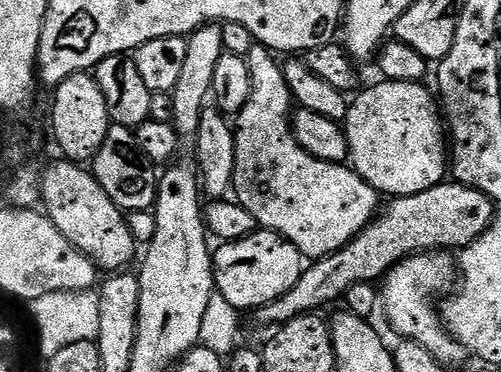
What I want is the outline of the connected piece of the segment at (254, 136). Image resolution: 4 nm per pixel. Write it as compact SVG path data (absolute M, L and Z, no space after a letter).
M254 44L246 56L246 61L250 68L250 84L252 87L250 88L250 96L246 100L246 104L234 118L234 129L236 132L236 143L234 144L234 176L232 177L234 198L235 201L240 203L242 208L246 208L246 212L250 212L250 216L254 216L257 227L270 230L273 234L281 234L286 241L294 244L294 248L298 248L298 252L305 259L329 258L334 252L341 250L343 246L351 244L354 236L358 236L358 232L362 232L371 224L373 218L376 217L378 211L381 209L382 198L370 183L362 180L362 176L357 174L351 165L341 164L339 162L323 162L314 156L310 156L310 152L306 152L306 148L302 148L302 144L298 144L296 134L292 130L294 99L290 88L286 84L283 65L279 61L276 63L276 57L277 55L269 50L267 46L259 44Z

